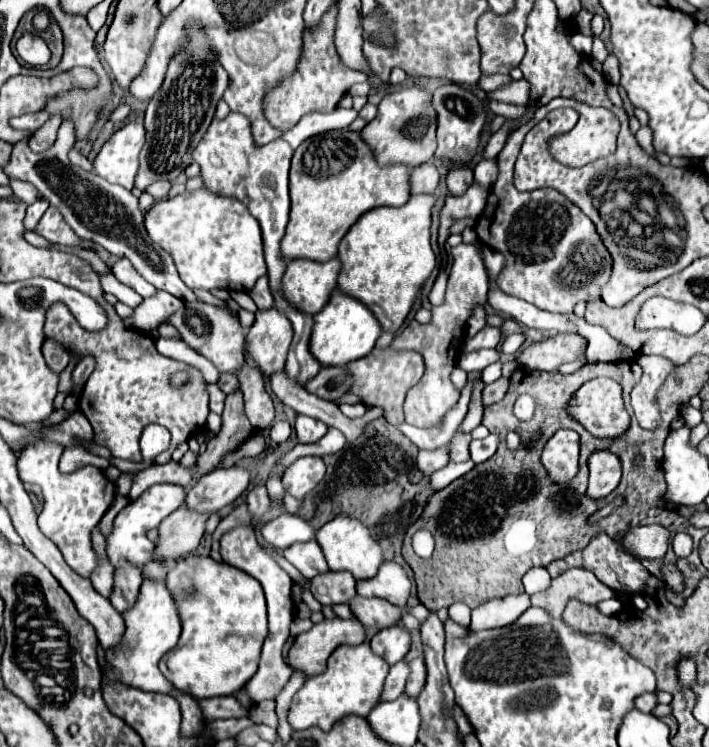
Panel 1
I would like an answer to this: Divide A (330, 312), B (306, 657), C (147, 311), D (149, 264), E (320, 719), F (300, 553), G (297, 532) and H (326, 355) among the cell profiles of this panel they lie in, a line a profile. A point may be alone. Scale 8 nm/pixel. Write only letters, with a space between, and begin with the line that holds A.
A H
B
C
D
E
F
G

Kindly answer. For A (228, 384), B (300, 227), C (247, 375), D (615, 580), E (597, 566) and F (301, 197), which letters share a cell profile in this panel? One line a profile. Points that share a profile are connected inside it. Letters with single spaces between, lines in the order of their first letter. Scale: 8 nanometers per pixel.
A
B F
C
D E

